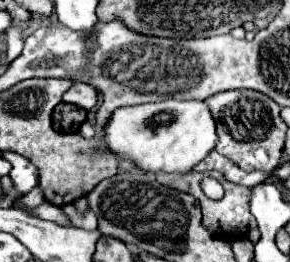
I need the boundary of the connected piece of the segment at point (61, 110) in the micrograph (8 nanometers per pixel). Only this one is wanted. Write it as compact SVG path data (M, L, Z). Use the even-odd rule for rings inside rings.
M61 102L53 110L53 128L59 132L77 132L77 128L85 120L85 116L87 116L87 112L83 108Z

